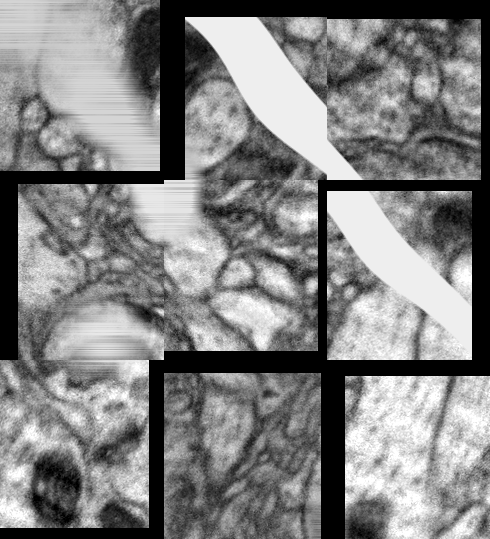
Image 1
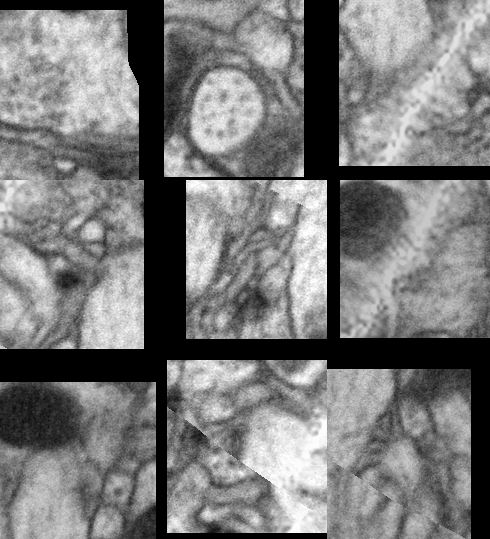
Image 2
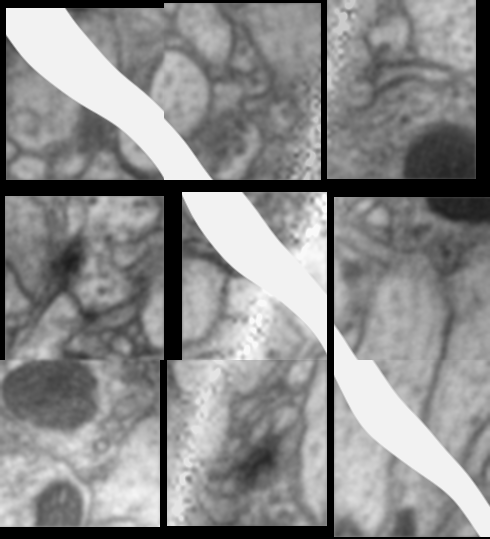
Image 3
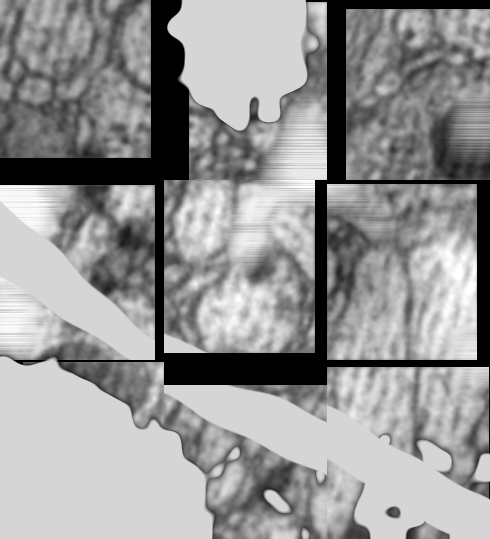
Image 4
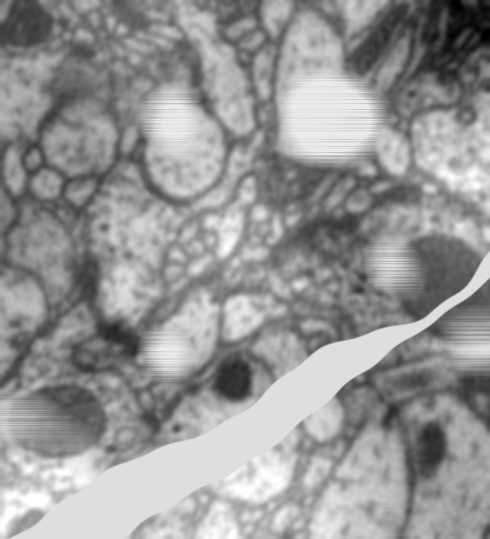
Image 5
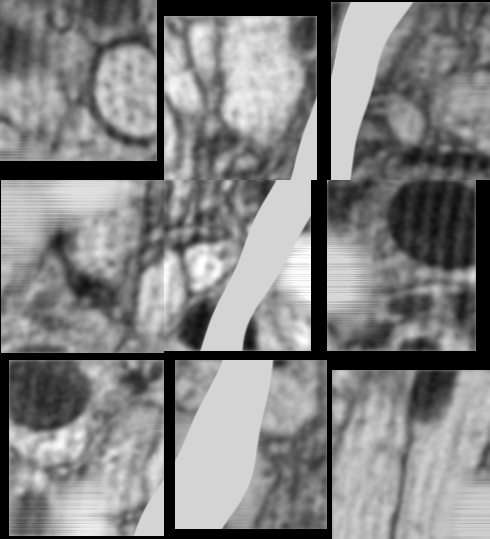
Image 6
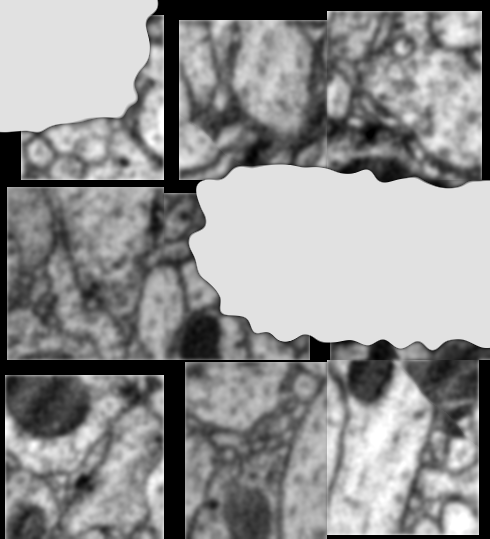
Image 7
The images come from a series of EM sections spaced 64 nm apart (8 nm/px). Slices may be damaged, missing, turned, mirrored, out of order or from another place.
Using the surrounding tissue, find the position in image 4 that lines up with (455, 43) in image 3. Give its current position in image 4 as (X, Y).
(475, 28)

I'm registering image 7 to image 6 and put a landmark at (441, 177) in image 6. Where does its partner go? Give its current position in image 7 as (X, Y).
(365, 148)

